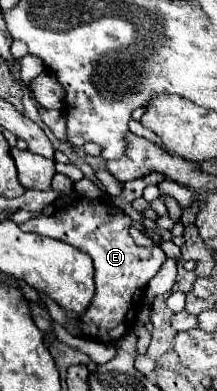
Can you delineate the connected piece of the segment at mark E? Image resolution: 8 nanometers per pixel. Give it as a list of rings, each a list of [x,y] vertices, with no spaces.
[[[79,198],[75,204],[67,206],[65,210],[57,210],[51,216],[35,216],[19,224],[21,230],[31,230],[41,236],[63,240],[71,246],[77,246],[93,258],[97,276],[95,298],[91,302],[91,308],[87,308],[81,316],[67,314],[73,334],[81,334],[99,342],[115,342],[125,334],[127,326],[133,328],[133,320],[137,318],[137,312],[143,306],[145,286],[159,272],[167,256],[159,246],[137,246],[135,240],[129,236],[129,226],[131,218],[121,208],[113,206],[111,202],[89,198]]]

